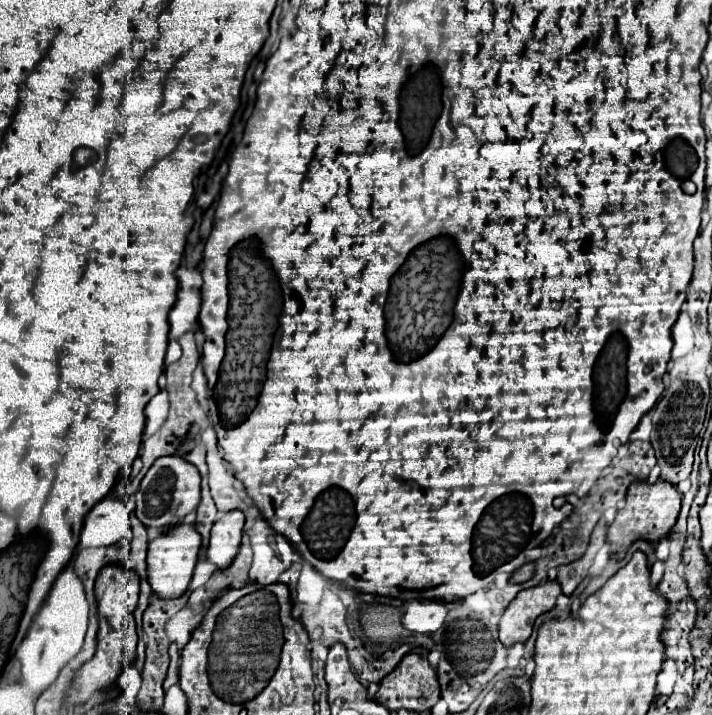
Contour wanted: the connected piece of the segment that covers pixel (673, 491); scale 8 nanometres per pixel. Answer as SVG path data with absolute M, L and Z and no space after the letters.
M657 479L655 483L633 481L627 489L625 507L617 511L617 517L611 523L609 533L607 533L607 541L611 543L611 549L627 547L635 539L647 539L647 541L657 543L665 533L671 531L671 527L679 515L679 509L681 509L681 497L683 495L669 481L661 481L661 479Z

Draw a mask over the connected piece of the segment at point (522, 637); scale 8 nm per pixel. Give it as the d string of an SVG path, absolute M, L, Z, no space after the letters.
M545 579L535 587L519 591L517 597L505 609L499 623L499 639L503 641L503 645L511 647L517 641L525 643L533 631L535 619L555 605L559 593L559 581L551 579Z

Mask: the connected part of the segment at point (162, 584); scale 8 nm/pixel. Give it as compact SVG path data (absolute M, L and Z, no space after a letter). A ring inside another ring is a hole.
M191 519L171 525L165 533L157 535L149 543L149 555L147 555L147 565L149 565L147 579L151 583L153 593L157 593L159 597L179 597L181 593L185 593L199 557L199 549L201 549L201 535L197 533L195 521Z

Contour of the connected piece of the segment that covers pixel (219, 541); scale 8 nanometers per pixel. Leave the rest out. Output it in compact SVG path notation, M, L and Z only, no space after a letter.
M239 509L227 511L211 529L211 541L207 549L207 559L215 563L217 569L225 569L235 553L239 551L241 533L245 525L245 515Z

